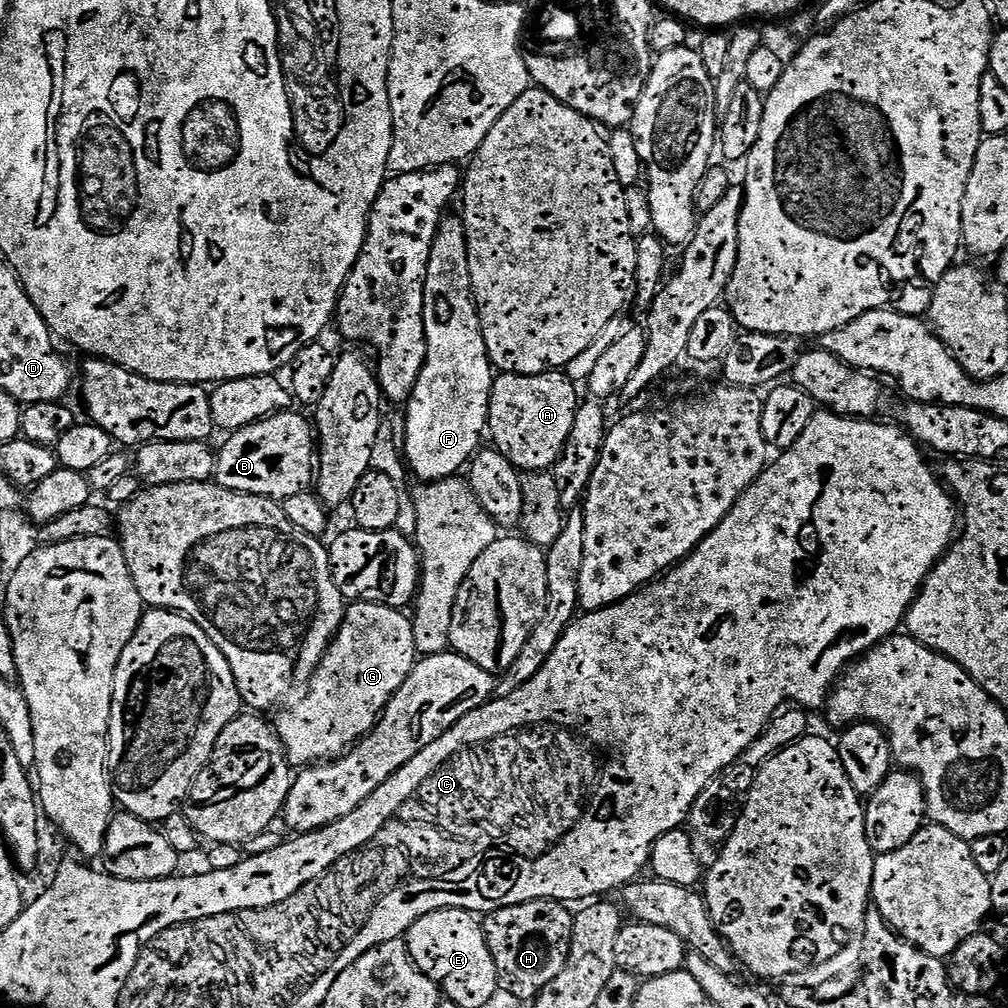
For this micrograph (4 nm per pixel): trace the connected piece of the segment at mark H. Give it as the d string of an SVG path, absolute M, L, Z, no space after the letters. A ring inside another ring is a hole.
M531 900L522 907L506 906L500 912L483 917L485 940L497 967L499 987L512 996L535 1001L545 990L551 989L572 953L572 922L574 912L567 903L558 900ZM524 912L532 912L524 921ZM504 916L504 920L500 920Z

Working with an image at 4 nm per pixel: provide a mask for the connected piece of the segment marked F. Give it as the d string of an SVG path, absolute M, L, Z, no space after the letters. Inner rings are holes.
M445 215L440 221L440 229L436 235L436 241L433 244L432 257L429 262L428 277L425 282L425 294L430 298L425 306L425 342L428 349L426 350L426 358L424 365L420 371L418 382L414 386L412 395L406 401L408 407L408 417L404 420L404 442L402 441L402 452L414 476L418 476L418 480L423 483L432 483L436 480L446 480L459 475L463 467L471 461L472 457L479 451L481 447L480 439L486 436L488 426L488 407L492 405L492 393L494 391L494 365L488 356L488 347L486 346L486 338L484 337L484 327L480 324L480 309L476 303L476 294L472 291L472 275L470 274L470 262L468 261L468 239L466 239L466 230L464 229L463 219L459 215Z

